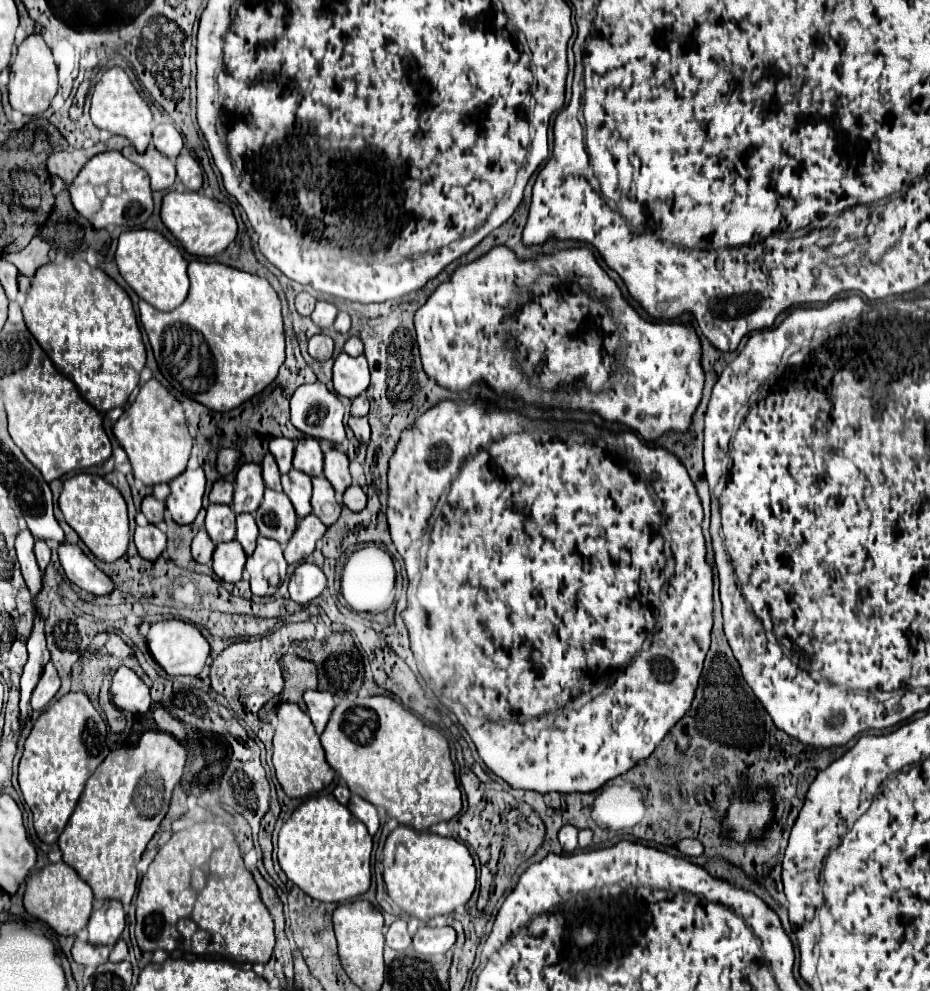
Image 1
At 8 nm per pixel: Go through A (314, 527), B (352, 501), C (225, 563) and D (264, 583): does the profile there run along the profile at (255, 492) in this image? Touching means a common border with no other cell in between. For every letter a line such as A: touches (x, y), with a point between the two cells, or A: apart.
A: apart
B: apart
C: apart
D: apart

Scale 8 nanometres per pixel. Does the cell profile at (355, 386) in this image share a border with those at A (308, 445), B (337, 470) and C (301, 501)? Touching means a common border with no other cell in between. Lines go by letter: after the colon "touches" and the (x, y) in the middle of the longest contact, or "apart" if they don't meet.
A: apart
B: apart
C: apart

